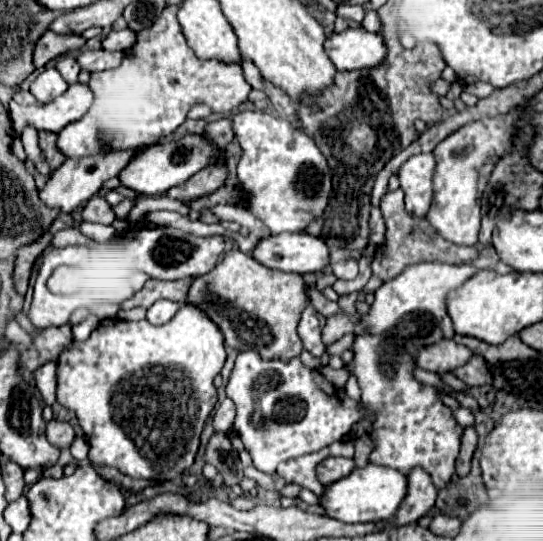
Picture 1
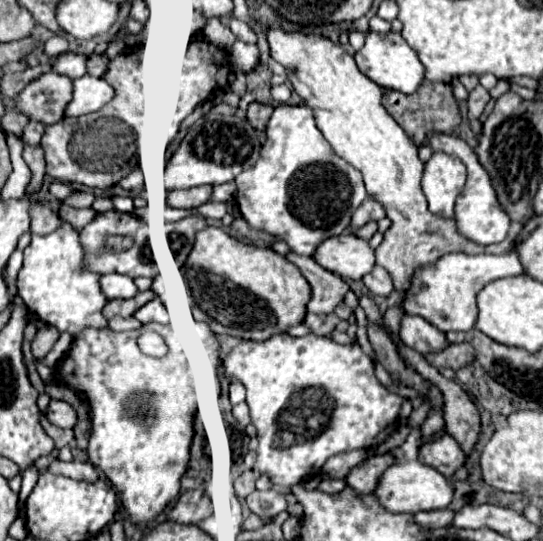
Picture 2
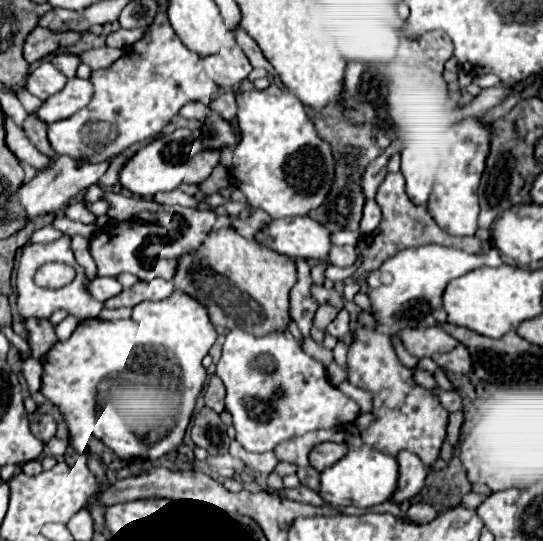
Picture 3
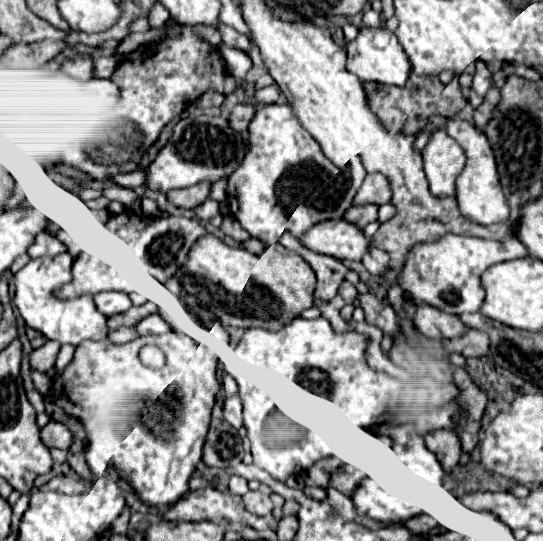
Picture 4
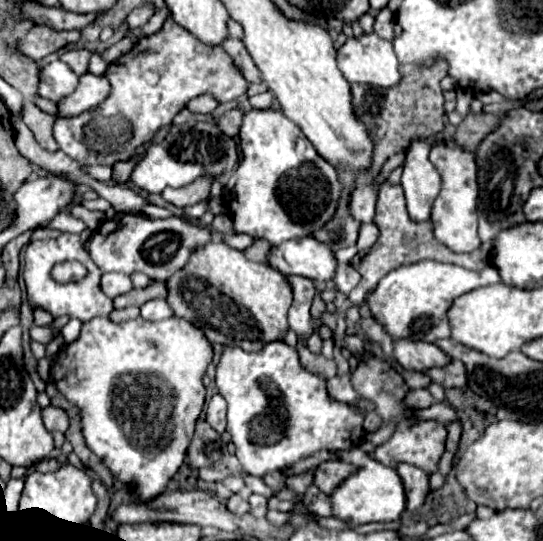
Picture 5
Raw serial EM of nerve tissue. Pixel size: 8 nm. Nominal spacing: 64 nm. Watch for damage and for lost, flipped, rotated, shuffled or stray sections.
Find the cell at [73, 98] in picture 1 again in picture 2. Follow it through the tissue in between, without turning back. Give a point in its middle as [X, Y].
[91, 94]

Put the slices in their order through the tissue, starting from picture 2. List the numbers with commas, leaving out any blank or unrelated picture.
2, 4, 5, 3, 1

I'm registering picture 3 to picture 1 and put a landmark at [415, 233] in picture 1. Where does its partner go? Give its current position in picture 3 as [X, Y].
[410, 221]

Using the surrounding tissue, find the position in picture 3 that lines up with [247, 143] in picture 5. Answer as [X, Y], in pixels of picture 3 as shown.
[249, 123]

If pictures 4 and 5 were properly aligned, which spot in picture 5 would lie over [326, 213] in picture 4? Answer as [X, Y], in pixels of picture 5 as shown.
[306, 232]

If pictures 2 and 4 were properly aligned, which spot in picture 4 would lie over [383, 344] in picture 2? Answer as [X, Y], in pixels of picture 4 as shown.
[389, 324]

